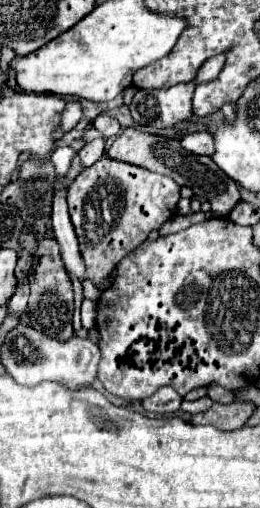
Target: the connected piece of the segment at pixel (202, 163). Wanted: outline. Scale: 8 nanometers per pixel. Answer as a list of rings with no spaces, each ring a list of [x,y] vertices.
[[[125,128],[121,130],[121,134],[115,138],[115,142],[111,144],[111,148],[107,150],[109,158],[113,160],[121,160],[121,162],[129,162],[141,168],[147,168],[151,172],[163,174],[173,178],[179,186],[189,186],[193,190],[195,196],[205,198],[211,202],[213,206],[213,214],[215,216],[229,216],[229,212],[233,210],[233,206],[239,202],[239,190],[237,184],[231,178],[225,178],[225,174],[217,168],[217,164],[209,158],[209,156],[197,156],[187,152],[177,138],[163,138],[157,134],[147,134],[147,132],[139,132],[137,128]]]

